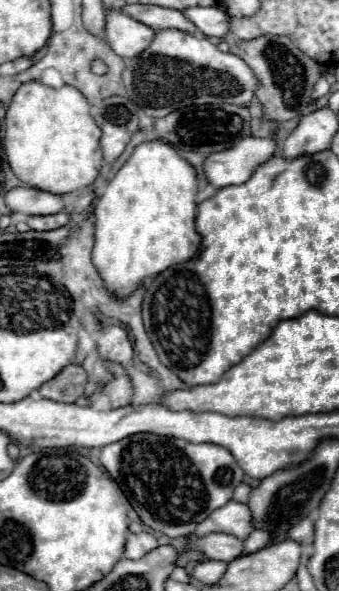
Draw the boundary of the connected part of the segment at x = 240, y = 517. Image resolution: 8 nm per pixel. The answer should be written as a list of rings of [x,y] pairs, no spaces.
[[[229,501],[227,505],[215,509],[205,521],[201,521],[193,531],[193,535],[209,535],[217,531],[247,539],[247,535],[253,531],[249,507],[243,503]]]

